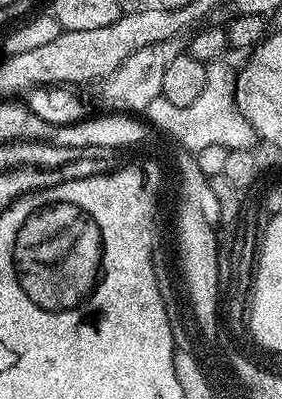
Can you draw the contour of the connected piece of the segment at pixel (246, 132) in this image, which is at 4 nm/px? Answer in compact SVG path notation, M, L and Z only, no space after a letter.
M213 61L205 68L207 85L203 85L203 93L199 93L196 101L186 107L171 105L162 95L151 101L147 112L149 118L165 135L170 135L184 150L192 153L204 149L207 145L223 145L228 151L252 148L255 143L253 127L239 113L237 93L235 90L235 71L225 61Z

